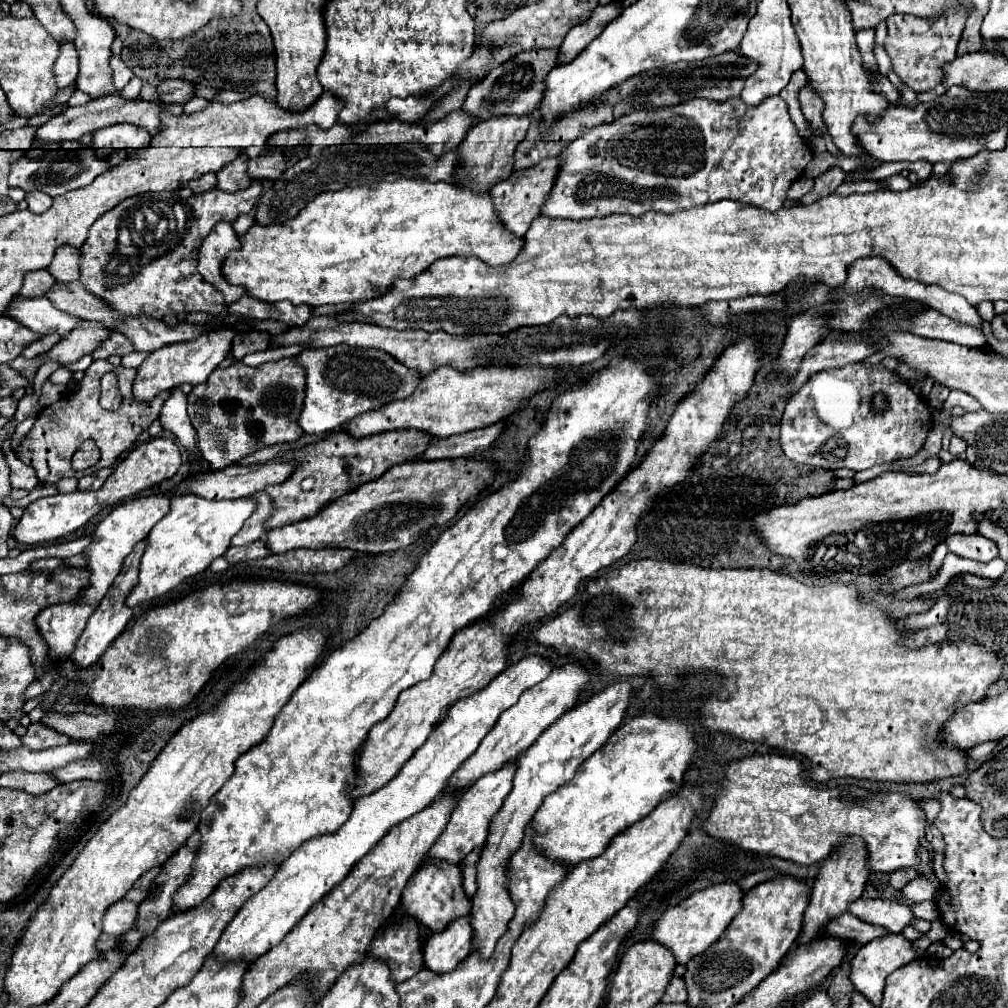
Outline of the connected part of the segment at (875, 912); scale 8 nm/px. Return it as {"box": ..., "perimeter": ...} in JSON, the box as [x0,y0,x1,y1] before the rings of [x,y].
{"box":[850,899,914,933],"perimeter":[[[858,899],[850,905],[850,913],[866,923],[886,927],[890,933],[902,933],[914,921],[914,913],[908,905],[888,899]]]}

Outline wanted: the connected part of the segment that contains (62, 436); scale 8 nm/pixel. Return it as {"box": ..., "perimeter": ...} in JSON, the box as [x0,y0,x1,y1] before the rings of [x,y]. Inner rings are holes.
{"box":[26,359,170,483],"perimeter":[[[106,359],[104,361],[94,361],[82,379],[82,387],[76,393],[64,395],[58,403],[44,407],[38,417],[34,427],[30,429],[30,433],[26,435],[26,465],[34,467],[36,477],[42,483],[58,483],[62,477],[84,477],[84,475],[92,475],[94,471],[102,469],[102,467],[112,467],[118,457],[122,453],[126,453],[132,443],[136,441],[136,437],[146,431],[150,427],[152,421],[156,421],[160,417],[162,405],[166,403],[166,399],[170,397],[170,391],[162,391],[154,401],[150,403],[138,403],[132,397],[132,381],[134,381],[136,369],[126,369],[126,367],[114,367],[110,365]],[[108,371],[114,371],[118,377],[118,387],[122,389],[122,405],[116,411],[104,411],[98,405],[98,397],[100,397],[100,377]],[[84,441],[96,441],[102,457],[100,461],[84,471],[72,471],[70,461],[72,455],[76,453],[76,449],[84,443]]]}

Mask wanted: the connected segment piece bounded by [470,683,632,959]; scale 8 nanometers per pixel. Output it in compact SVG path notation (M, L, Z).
M614 683L594 693L588 701L578 703L574 709L566 711L558 721L554 721L536 743L518 759L518 771L514 777L514 787L504 799L502 809L490 825L490 835L478 863L478 893L472 901L472 929L474 929L474 949L480 951L482 959L488 959L496 947L496 941L506 933L508 921L514 917L514 903L506 891L506 861L520 847L524 837L524 827L532 815L542 805L544 797L556 791L562 783L570 781L578 765L598 751L608 737L620 727L622 717L630 705L632 689L630 683Z

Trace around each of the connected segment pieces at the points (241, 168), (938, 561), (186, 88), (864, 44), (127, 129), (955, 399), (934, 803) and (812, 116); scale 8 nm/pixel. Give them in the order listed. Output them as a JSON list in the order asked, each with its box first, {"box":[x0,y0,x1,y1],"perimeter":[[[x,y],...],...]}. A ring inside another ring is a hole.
[{"box":[216,153,252,193],"perimeter":[[[242,153],[238,155],[232,163],[224,165],[216,177],[218,177],[218,183],[216,183],[216,189],[222,189],[222,191],[228,191],[228,193],[236,193],[236,191],[242,191],[246,187],[250,187],[252,179],[250,175],[246,173],[248,169],[248,157]]]},{"box":[930,541,948,571],"perimeter":[[[942,541],[940,545],[934,547],[934,551],[932,551],[932,561],[930,561],[930,569],[932,569],[932,571],[940,569],[940,565],[942,565],[942,561],[944,561],[946,553],[948,553],[948,545],[946,545],[946,541]]]},{"box":[158,79,194,103],"perimeter":[[[164,79],[158,83],[158,97],[162,103],[186,103],[194,97],[194,87],[188,81]]]},{"box":[856,27,878,71],"perimeter":[[[872,27],[870,29],[860,29],[856,33],[856,43],[858,43],[858,49],[862,51],[862,59],[866,59],[866,67],[874,67],[874,71],[876,71],[878,67],[876,67],[876,59],[874,59],[874,53],[872,53],[874,33],[876,31]]]},{"box":[92,123,152,149],"perimeter":[[[120,123],[96,131],[92,147],[94,149],[142,149],[142,147],[150,147],[150,141],[152,137],[142,127]]]},{"box":[946,391,982,411],"perimeter":[[[950,391],[946,403],[948,403],[948,407],[956,407],[958,405],[958,407],[962,407],[966,411],[980,411],[982,409],[976,399],[972,399],[970,395],[966,395],[962,391]]]},{"box":[919,799,940,823],"perimeter":[[[927,799],[919,802],[925,812],[926,818],[931,823],[939,813],[940,803],[936,799]]]},{"box":[800,85,824,129],"perimeter":[[[808,85],[800,91],[800,107],[802,107],[804,117],[808,119],[808,123],[814,129],[822,129],[824,127],[824,123],[822,123],[822,99]]]}]

